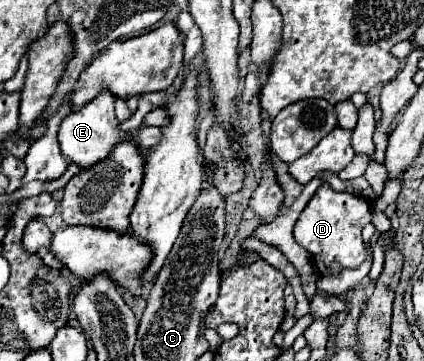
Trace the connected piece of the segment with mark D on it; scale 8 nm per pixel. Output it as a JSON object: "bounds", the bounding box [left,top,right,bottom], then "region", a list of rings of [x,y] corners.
{"bounds":[294,184,372,276],"region":[[[322,184],[302,210],[294,226],[294,238],[310,252],[318,274],[334,276],[344,268],[358,268],[364,262],[366,252],[362,244],[362,228],[370,220],[372,202],[368,198],[350,192],[336,192],[330,184]]]}

